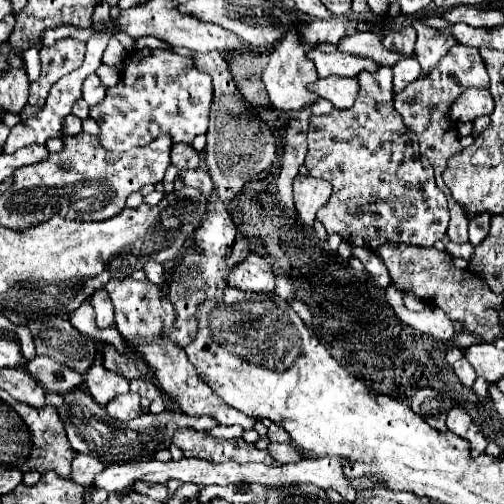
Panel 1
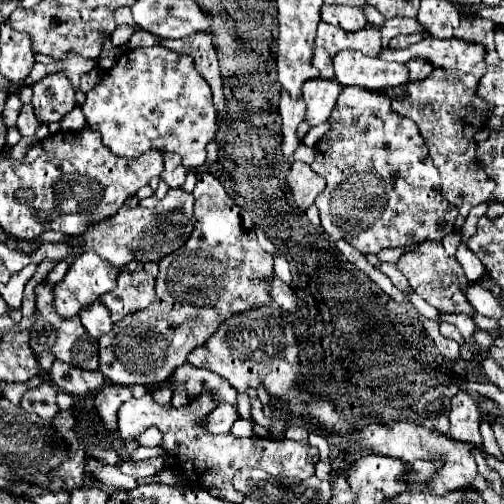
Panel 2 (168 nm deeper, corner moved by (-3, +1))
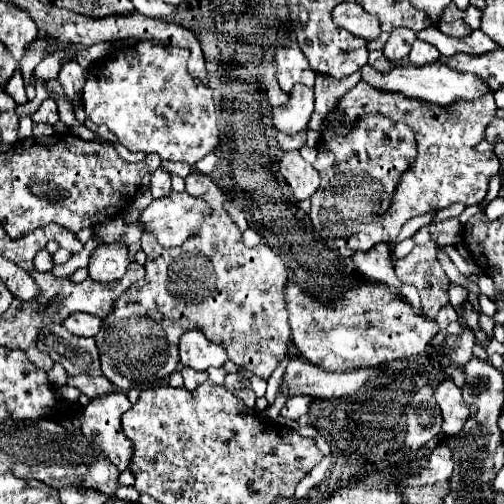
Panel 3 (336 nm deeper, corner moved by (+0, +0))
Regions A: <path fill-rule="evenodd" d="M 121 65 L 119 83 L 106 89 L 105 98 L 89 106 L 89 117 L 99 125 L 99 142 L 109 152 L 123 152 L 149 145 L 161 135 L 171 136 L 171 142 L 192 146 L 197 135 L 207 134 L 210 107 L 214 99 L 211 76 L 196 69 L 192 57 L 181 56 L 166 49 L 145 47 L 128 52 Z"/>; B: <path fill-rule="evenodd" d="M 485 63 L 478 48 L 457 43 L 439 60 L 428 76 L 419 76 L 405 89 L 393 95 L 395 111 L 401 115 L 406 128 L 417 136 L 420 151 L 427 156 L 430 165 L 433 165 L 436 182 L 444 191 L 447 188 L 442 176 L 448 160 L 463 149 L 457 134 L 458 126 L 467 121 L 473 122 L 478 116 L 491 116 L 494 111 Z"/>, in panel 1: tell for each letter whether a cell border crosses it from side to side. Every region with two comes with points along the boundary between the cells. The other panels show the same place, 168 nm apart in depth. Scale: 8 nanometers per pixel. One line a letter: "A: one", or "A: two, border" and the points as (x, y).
A: one
B: two, border (487, 88), (468, 87), (452, 103), (448, 110), (448, 117), (458, 125)

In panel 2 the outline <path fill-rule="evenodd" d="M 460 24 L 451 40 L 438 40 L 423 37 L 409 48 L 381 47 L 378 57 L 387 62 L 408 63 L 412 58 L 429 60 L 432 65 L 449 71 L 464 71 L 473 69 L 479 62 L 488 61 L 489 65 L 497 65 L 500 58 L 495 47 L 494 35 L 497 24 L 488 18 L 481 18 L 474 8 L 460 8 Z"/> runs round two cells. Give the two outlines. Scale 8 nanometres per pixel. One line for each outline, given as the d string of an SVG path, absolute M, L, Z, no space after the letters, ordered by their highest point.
M460 8L459 13L460 24L455 31L456 39L483 44L488 64L500 63L494 42L497 24L488 18L481 18L474 8Z
M427 36L405 49L381 47L378 57L399 64L408 63L412 58L423 58L437 68L464 72L487 60L483 44L468 43L456 37L443 41L429 39Z

